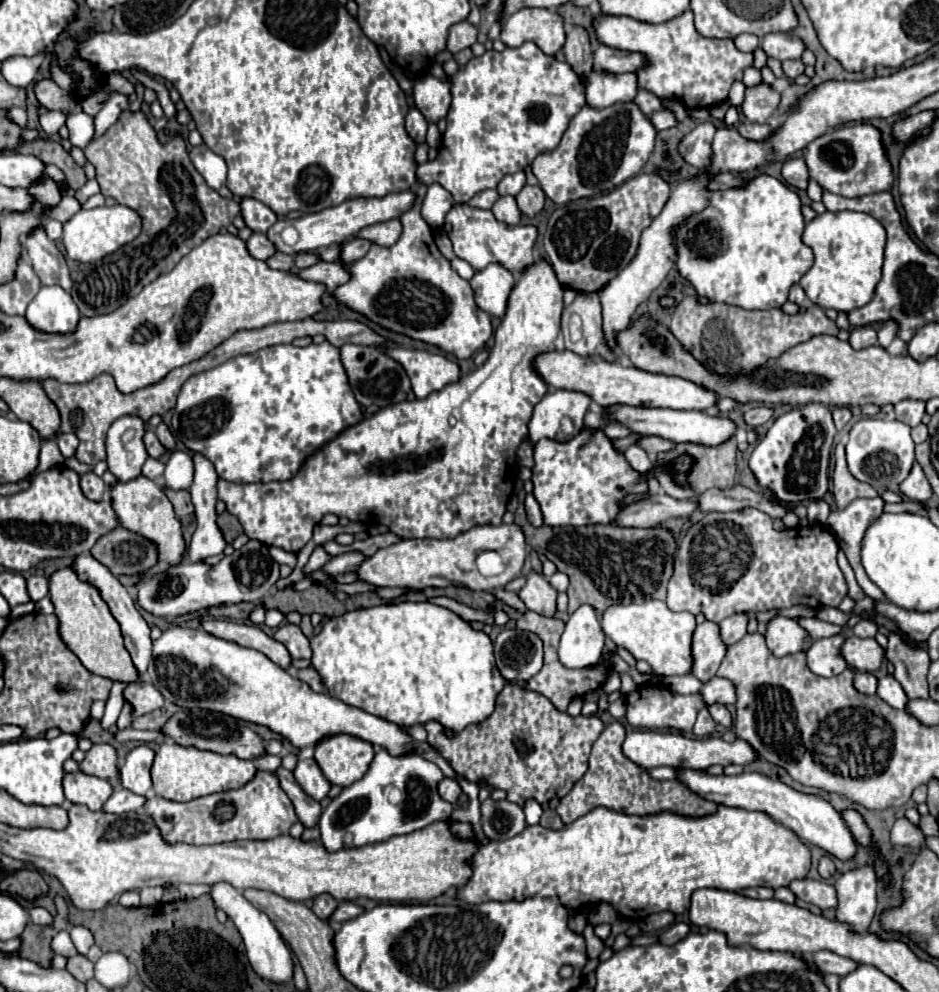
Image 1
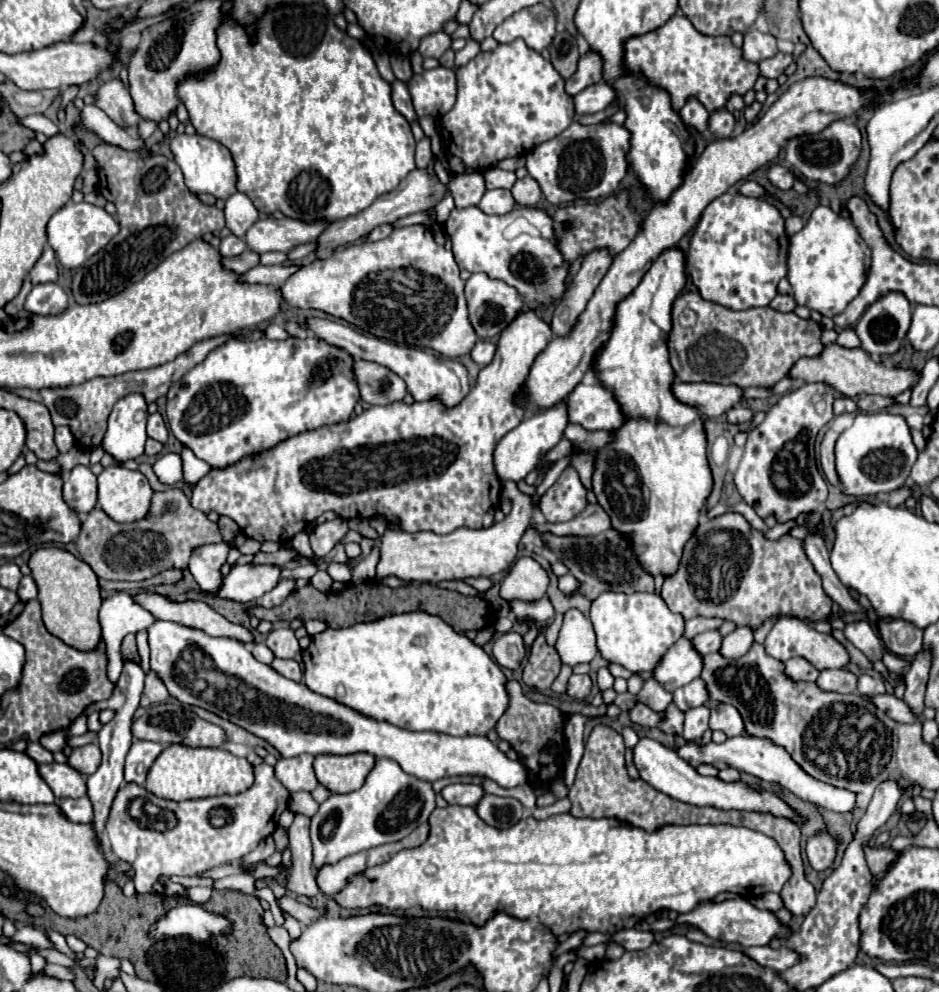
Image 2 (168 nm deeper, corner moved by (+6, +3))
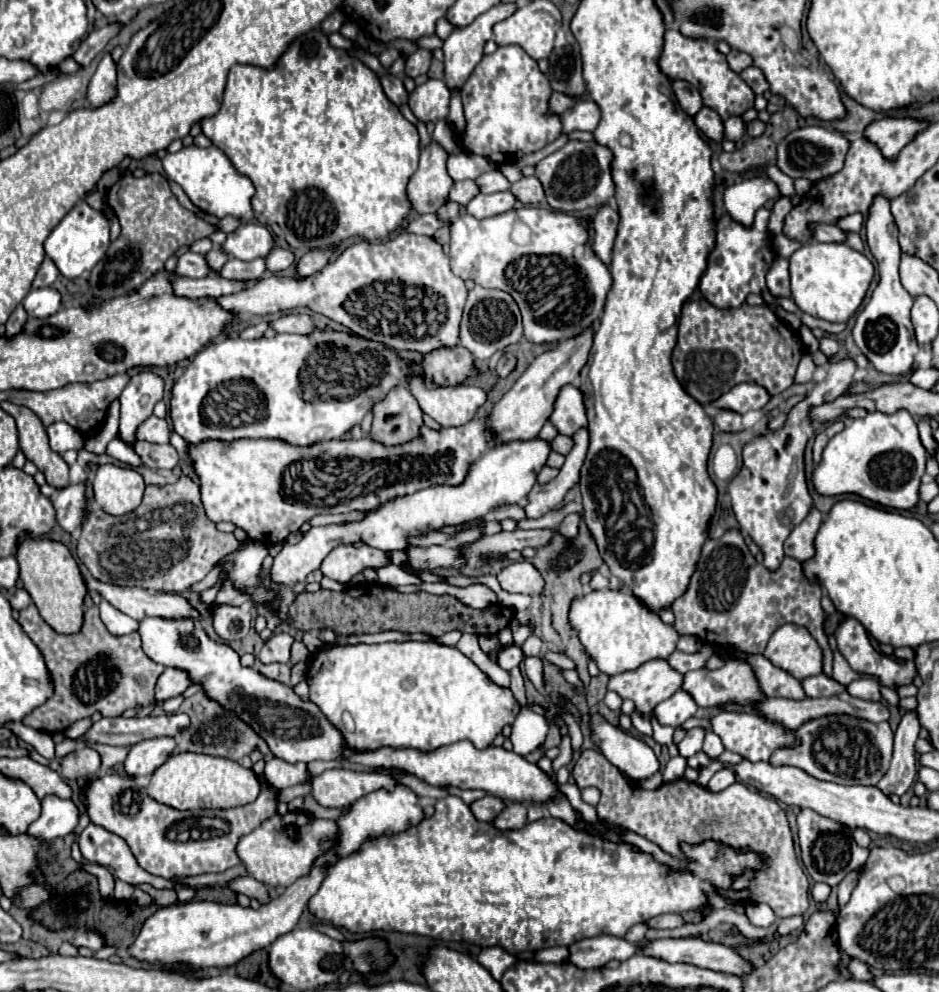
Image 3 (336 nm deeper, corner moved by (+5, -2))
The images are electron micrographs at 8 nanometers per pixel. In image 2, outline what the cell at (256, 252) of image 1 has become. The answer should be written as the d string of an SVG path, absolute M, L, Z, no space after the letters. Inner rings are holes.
M228 235L228 237L222 239L222 243L220 243L218 249L220 249L220 253L222 253L224 257L232 257L232 255L240 255L240 253L244 253L244 251L248 249L248 245L246 245L246 241L244 241L242 237Z

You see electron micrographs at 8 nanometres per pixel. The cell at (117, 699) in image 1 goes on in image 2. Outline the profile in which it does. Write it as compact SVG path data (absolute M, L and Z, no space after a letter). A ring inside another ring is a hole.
M114 593L112 597L102 601L100 609L100 625L104 631L106 657L108 657L108 679L112 683L118 681L122 671L122 655L120 645L128 633L138 633L148 629L156 617L134 601L130 593Z

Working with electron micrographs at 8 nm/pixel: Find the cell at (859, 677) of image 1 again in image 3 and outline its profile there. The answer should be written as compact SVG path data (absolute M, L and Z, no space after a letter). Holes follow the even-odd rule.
M817 674L817 676L809 676L801 680L801 686L805 690L807 698L821 698L821 696L835 696L839 692L845 690L843 684L839 684L833 678L827 678L825 674Z

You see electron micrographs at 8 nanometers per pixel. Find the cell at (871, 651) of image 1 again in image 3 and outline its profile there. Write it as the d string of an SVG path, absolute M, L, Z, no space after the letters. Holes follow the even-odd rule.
M797 624L781 626L769 640L763 652L773 666L789 672L793 678L805 678L821 674L823 654L819 644L809 632Z

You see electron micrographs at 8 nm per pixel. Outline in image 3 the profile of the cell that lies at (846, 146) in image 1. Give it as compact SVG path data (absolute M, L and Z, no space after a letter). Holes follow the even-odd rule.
M823 126L799 128L795 132L789 132L777 144L777 168L789 178L807 178L811 182L817 182L843 168L847 150L849 150L849 140L845 138L845 134L837 130L829 130Z

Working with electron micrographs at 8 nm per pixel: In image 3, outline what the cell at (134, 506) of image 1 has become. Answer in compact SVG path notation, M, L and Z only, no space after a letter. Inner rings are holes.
M103 464L97 468L93 480L95 502L111 516L133 512L141 504L145 482L133 468Z

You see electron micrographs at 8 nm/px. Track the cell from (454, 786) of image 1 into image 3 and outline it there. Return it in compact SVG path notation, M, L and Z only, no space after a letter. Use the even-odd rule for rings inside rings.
M485 796L485 798L477 800L475 804L471 804L471 812L481 822L493 822L503 808L505 808L503 800L495 798L495 796Z

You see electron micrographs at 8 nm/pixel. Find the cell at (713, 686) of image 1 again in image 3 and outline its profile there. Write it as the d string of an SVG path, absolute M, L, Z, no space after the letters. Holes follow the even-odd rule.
M677 690L673 696L663 700L653 708L655 720L663 726L681 726L687 718L691 718L697 712L697 704L693 704L693 698L687 692Z

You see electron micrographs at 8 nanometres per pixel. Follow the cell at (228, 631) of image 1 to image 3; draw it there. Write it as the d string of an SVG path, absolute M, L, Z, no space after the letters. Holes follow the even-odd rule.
M83 574L87 592L97 592L111 606L121 610L123 614L143 620L145 616L161 616L161 618L199 618L199 612L191 608L191 604L179 594L161 594L145 588L127 588L115 584L103 584Z

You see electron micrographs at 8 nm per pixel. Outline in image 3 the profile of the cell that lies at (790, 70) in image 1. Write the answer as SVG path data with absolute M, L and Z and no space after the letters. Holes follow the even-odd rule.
M749 66L749 68L745 68L739 76L747 82L747 86L749 86L755 94L763 94L763 92L769 88L769 84L767 84L767 80L765 80L765 76L763 76L763 72L761 72L759 68Z

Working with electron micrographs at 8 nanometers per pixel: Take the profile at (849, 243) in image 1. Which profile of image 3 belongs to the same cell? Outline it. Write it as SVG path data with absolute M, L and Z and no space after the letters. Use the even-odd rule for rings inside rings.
M803 244L791 258L791 290L793 300L801 312L827 322L847 322L861 306L867 288L873 280L873 264L861 252L855 252L847 244Z

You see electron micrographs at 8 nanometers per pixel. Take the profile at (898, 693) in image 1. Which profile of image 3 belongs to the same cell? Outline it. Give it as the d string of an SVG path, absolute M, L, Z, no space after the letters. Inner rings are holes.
M859 678L859 680L853 680L849 686L847 686L847 692L851 696L857 696L861 700L881 700L881 692L879 692L879 684L873 680L873 678Z

